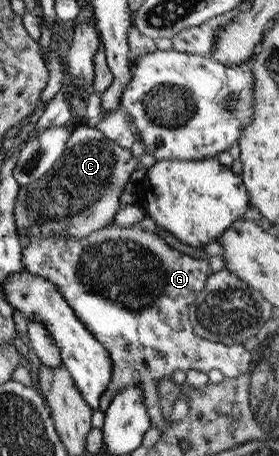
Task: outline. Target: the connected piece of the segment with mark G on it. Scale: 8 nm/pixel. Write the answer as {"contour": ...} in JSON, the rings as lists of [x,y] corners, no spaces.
{"contour":[[[110,222],[80,240],[60,238],[60,236],[46,236],[46,238],[20,236],[18,244],[20,244],[20,255],[22,255],[25,270],[30,274],[41,276],[61,289],[62,298],[76,318],[108,351],[108,357],[112,360],[112,376],[104,394],[98,398],[100,399],[98,408],[102,412],[108,406],[112,395],[118,393],[122,387],[136,383],[142,389],[142,399],[146,405],[150,426],[164,430],[166,413],[160,410],[157,381],[171,376],[174,370],[182,370],[184,373],[187,370],[200,370],[205,373],[218,370],[225,378],[238,378],[240,374],[249,372],[252,367],[252,355],[244,349],[242,343],[226,345],[209,342],[196,336],[192,331],[187,318],[187,308],[202,290],[208,275],[213,273],[207,261],[179,253],[169,247],[156,233],[143,230],[140,222],[128,228],[118,228]]]}

